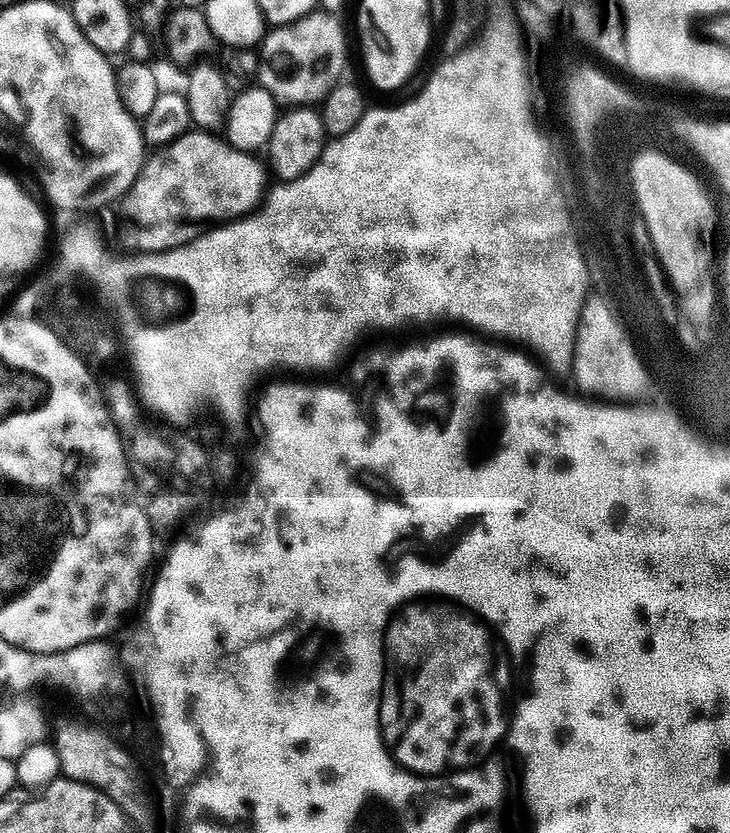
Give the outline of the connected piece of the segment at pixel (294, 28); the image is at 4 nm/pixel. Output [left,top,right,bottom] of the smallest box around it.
[256,10,348,106]

